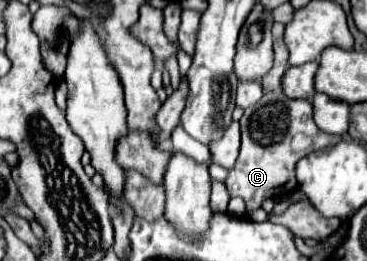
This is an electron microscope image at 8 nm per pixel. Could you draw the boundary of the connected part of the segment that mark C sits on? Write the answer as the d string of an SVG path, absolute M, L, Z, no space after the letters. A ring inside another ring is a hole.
M267 92L263 98L245 108L241 118L241 152L229 170L225 186L229 196L241 196L247 210L259 208L265 198L281 198L297 188L297 178L293 178L295 164L309 152L321 150L325 146L337 144L341 136L325 134L317 128L313 120L313 106L309 100L291 100L283 92ZM299 134L299 146L293 146L293 138Z

